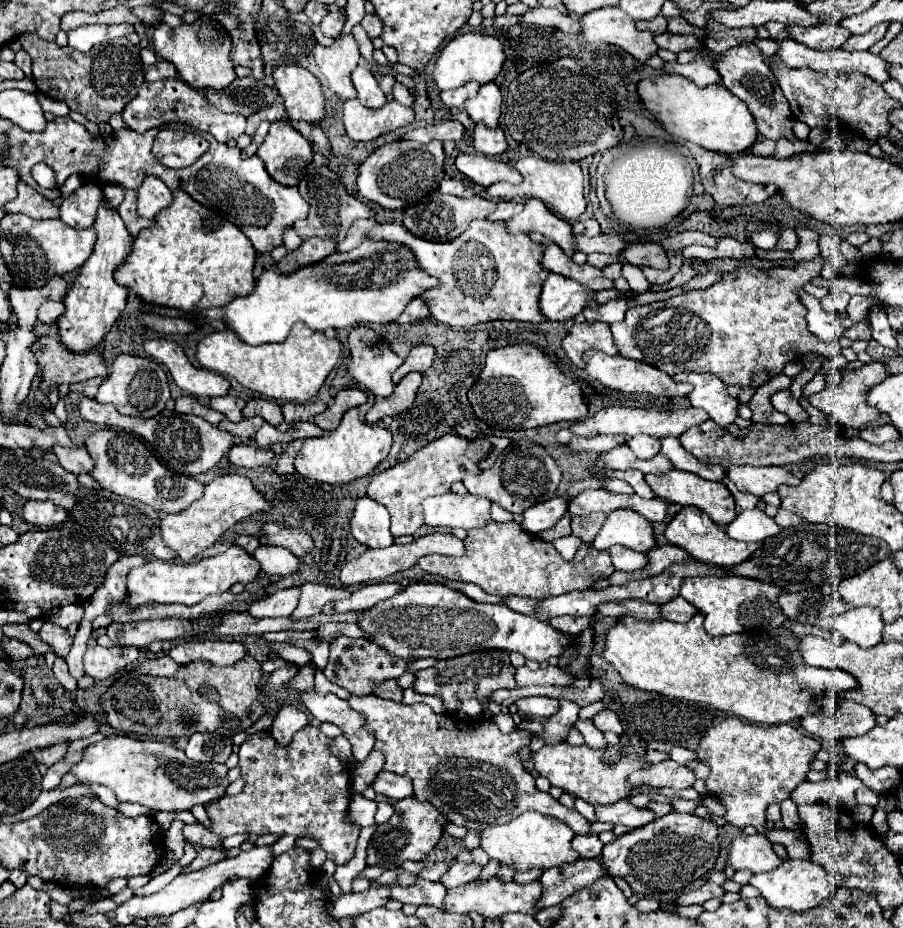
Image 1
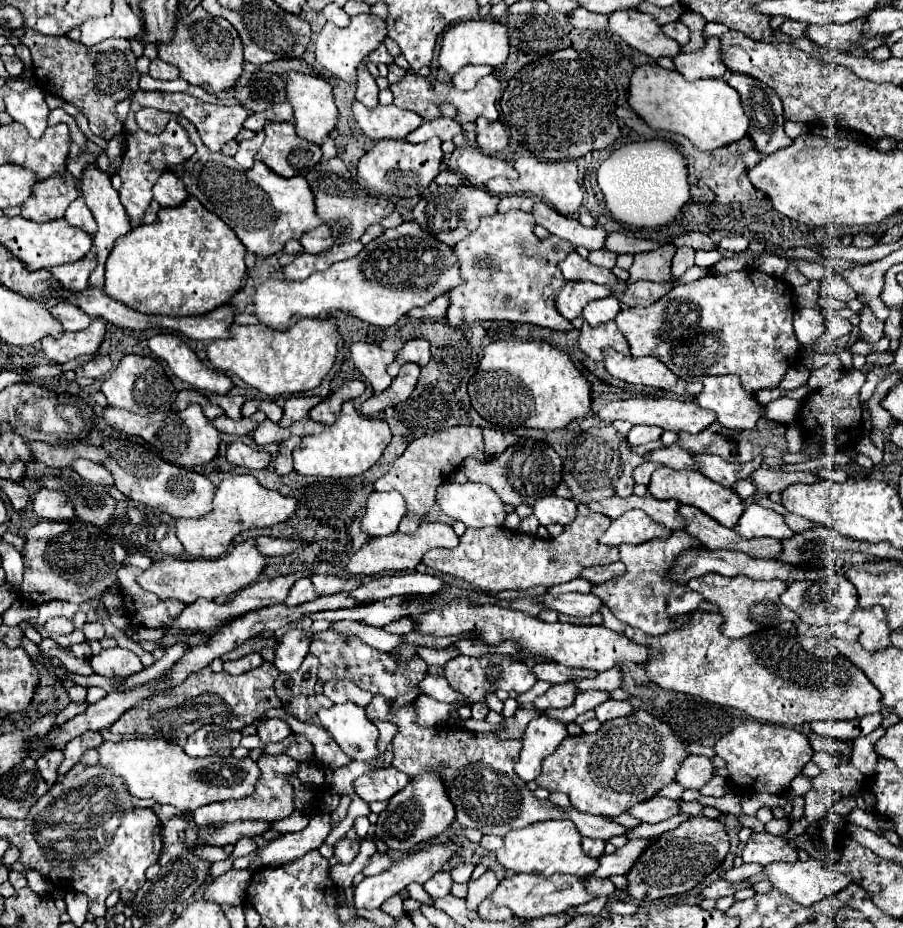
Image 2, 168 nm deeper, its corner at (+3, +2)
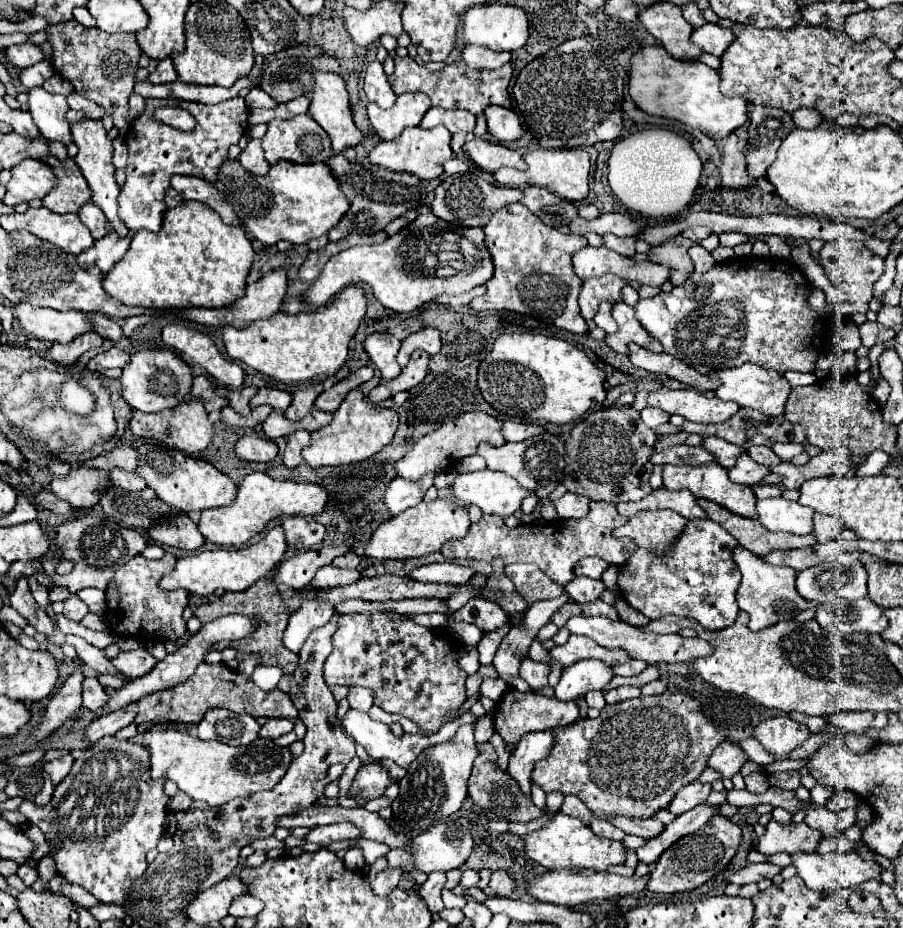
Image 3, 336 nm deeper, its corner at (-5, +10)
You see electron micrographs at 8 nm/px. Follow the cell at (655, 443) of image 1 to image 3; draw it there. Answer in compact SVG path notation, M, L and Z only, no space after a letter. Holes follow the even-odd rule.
M644 408L642 412L642 422L648 426L648 428L658 428L660 424L666 424L670 420L670 414L668 412L660 412L656 408Z

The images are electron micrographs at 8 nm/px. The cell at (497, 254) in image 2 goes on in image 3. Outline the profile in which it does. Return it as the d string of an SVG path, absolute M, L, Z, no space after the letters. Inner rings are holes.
M516 202L496 210L484 226L484 242L492 256L494 276L484 284L486 294L470 302L472 310L512 310L576 334L588 330L576 302L582 280L576 276L570 260L576 250L582 250L588 244L584 236L562 234L556 228L546 226L522 202Z

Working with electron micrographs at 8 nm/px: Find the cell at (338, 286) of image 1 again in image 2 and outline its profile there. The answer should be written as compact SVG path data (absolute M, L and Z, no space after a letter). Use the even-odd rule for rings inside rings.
M410 220L402 222L398 228L386 230L356 258L336 262L324 272L310 274L308 280L266 280L256 290L254 312L260 324L276 330L286 330L300 318L328 318L334 316L336 310L344 310L368 324L388 328L408 314L408 310L430 304L460 282L458 258L452 254L452 246L436 242L418 222Z

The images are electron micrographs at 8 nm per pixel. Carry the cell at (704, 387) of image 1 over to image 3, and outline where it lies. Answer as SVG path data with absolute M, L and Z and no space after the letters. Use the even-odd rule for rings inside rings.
M742 364L738 368L726 368L720 372L720 388L716 390L716 396L720 400L732 400L740 408L752 408L766 416L780 416L784 412L784 404L790 396L790 384L784 376L776 374L774 370L764 370L756 364Z

